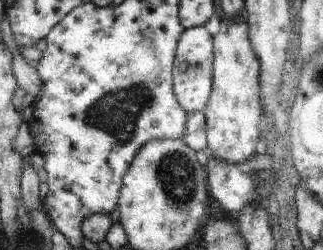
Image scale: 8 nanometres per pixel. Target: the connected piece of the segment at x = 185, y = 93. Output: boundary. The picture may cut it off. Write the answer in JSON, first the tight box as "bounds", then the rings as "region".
{"bounds":[172,27,213,113],"region":[[[205,27],[184,29],[177,43],[175,62],[172,68],[172,87],[176,99],[189,113],[203,113],[212,94],[213,41]]]}

